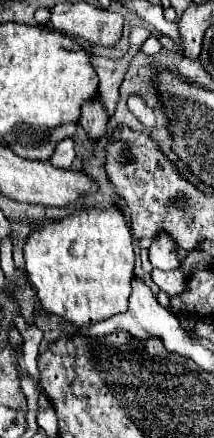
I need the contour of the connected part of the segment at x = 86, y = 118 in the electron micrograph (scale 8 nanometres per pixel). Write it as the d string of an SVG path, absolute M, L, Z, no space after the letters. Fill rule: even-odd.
M95 98L93 102L87 102L81 108L81 120L79 120L79 124L83 126L83 130L87 132L87 138L93 144L99 138L105 136L105 132L107 132L107 114L105 114L99 98Z

